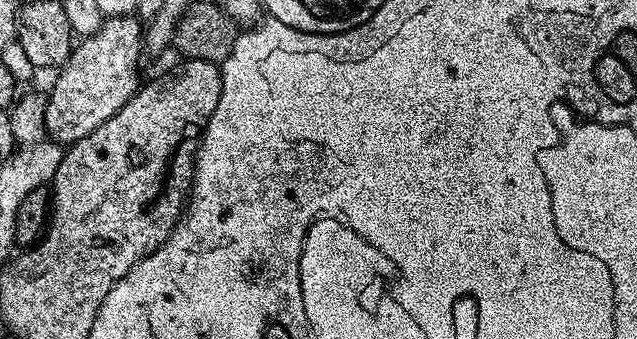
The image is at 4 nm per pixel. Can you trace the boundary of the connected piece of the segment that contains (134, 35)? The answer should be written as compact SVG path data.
M138 17L107 18L95 34L84 37L79 43L58 71L55 87L46 95L46 133L60 144L76 142L101 128L141 85L139 53L145 50L145 26Z

